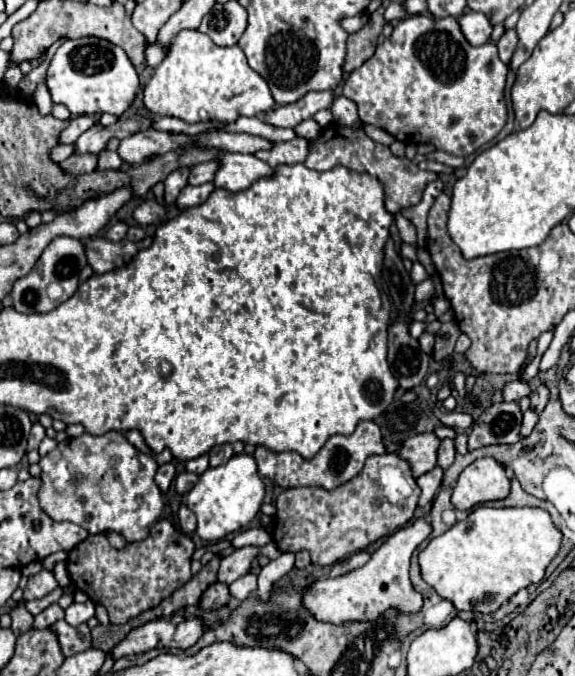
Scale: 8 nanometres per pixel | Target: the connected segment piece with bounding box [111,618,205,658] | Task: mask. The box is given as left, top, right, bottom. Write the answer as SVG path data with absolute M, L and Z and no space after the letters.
M189 618L181 624L169 620L151 620L127 634L127 638L113 648L113 658L127 654L143 654L153 648L191 648L205 632L203 618Z

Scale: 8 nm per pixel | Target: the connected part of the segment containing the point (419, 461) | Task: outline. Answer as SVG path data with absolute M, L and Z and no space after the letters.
M425 432L425 434L417 434L413 438L407 438L403 442L399 456L411 464L413 476L419 478L421 474L425 474L437 466L439 446L441 446L441 438L437 438L435 432Z

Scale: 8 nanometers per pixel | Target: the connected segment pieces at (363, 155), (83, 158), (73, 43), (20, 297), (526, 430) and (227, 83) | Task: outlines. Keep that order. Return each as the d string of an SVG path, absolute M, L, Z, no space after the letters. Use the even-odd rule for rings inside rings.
M339 124L327 126L321 132L321 136L311 142L311 152L309 152L305 164L311 170L331 170L333 166L341 164L341 166L345 166L349 170L355 170L359 174L367 172L367 174L375 176L385 188L385 208L387 208L389 214L393 214L395 224L397 224L399 234L401 234L401 240L409 242L409 244L415 244L415 226L401 214L401 210L419 204L425 186L429 182L437 180L435 172L419 170L415 162L411 162L407 158L393 156L387 146L373 142L371 138L365 136L363 130L355 130L355 128L347 128L347 126L339 128Z
M73 154L65 162L61 162L61 168L71 174L85 174L97 168L97 160L97 154Z
M93 36L65 40L51 58L45 80L53 102L67 106L71 116L103 112L121 116L133 104L141 88L139 74L125 50Z
M61 236L61 238L55 238L43 252L43 256L37 260L35 268L19 278L11 290L11 298L13 298L13 308L17 312L23 312L23 314L47 314L51 310L55 310L59 306L59 302L67 300L79 286L79 272L87 266L87 258L85 258L85 246L79 238L69 238L69 236ZM51 282L59 282L61 288L63 288L63 296L59 302L53 302L49 296L47 296L47 286Z
M527 410L527 412L523 414L523 426L521 426L521 436L523 436L523 438L527 438L527 436L533 432L537 420L539 420L539 416L537 416L537 412L533 412L533 410Z
M189 30L177 35L165 60L155 68L151 80L143 88L145 106L151 114L175 116L187 124L211 122L231 124L237 116L259 116L275 106L267 82L247 64L239 46L215 46L207 34Z

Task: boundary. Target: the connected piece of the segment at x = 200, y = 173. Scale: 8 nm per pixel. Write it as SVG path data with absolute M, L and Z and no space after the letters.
M215 158L211 162L205 162L205 164L197 164L191 168L191 174L189 174L189 184L205 184L205 182L213 182L215 178L215 172L219 170L221 162Z

